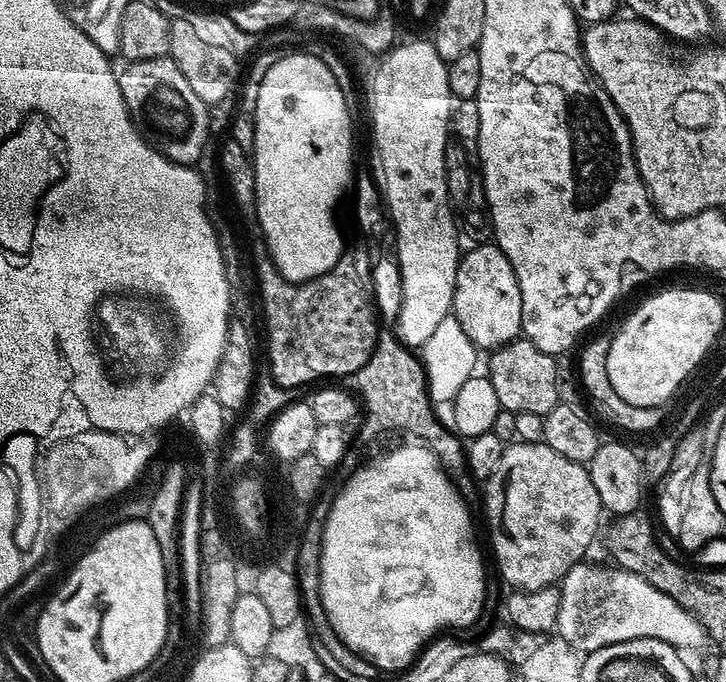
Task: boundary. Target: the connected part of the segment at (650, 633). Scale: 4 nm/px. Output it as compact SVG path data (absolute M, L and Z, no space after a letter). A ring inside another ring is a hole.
M575 564L560 581L556 632L561 640L586 653L622 641L654 637L677 649L698 650L708 639L700 623L670 596L633 572L609 564Z

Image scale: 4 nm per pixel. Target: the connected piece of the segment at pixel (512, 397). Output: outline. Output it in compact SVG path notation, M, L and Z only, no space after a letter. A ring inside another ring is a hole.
M517 338L495 349L488 360L486 375L494 394L498 394L501 409L516 414L546 415L554 406L561 403L560 376L556 373L557 357L546 354L534 346L534 342Z

